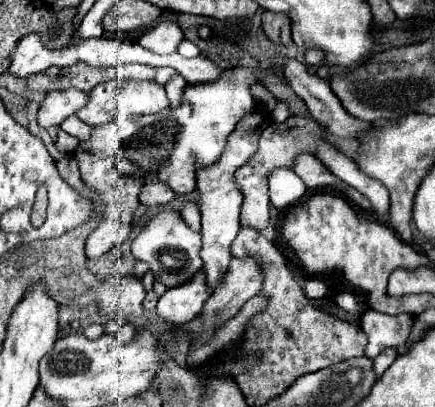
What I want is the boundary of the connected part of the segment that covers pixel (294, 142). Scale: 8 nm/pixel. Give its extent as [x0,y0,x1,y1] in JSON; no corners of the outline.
[235,116,325,232]

